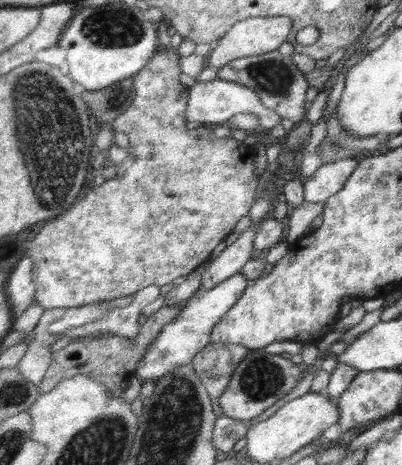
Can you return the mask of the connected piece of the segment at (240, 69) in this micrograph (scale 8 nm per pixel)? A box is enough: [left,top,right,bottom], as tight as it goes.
[217,49,309,124]

